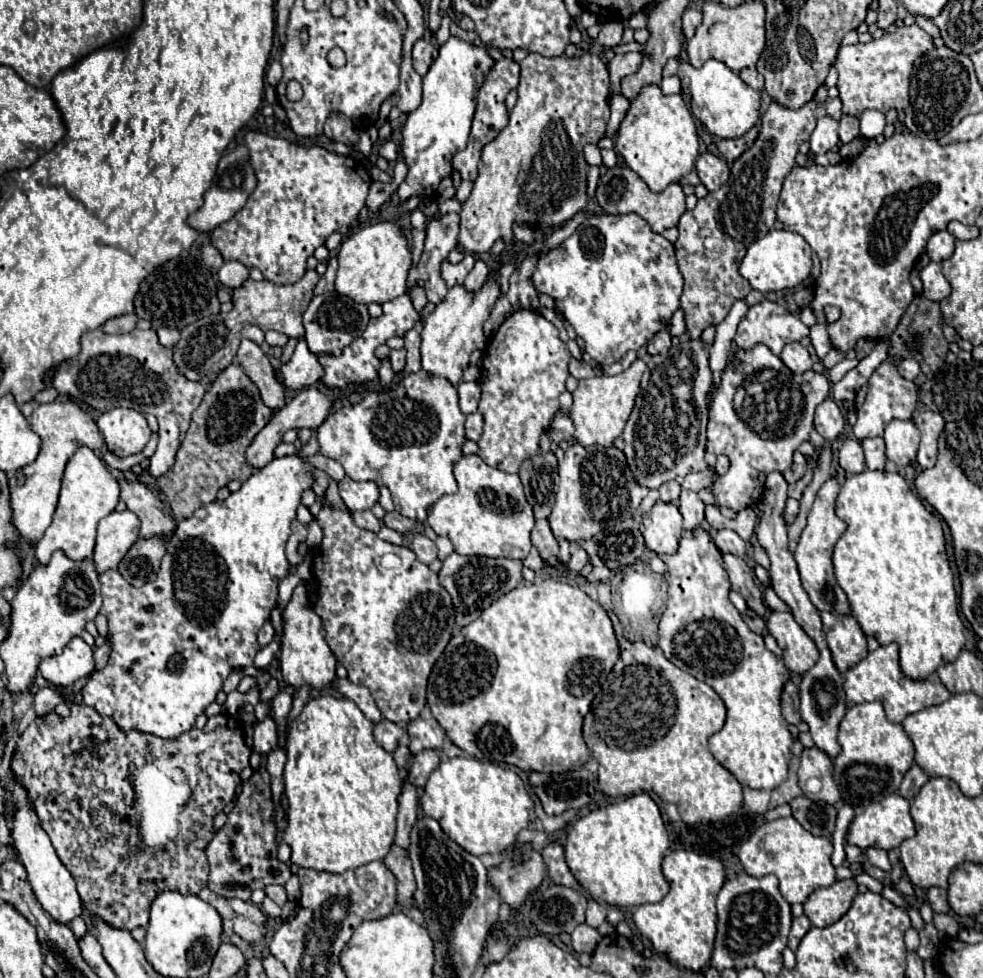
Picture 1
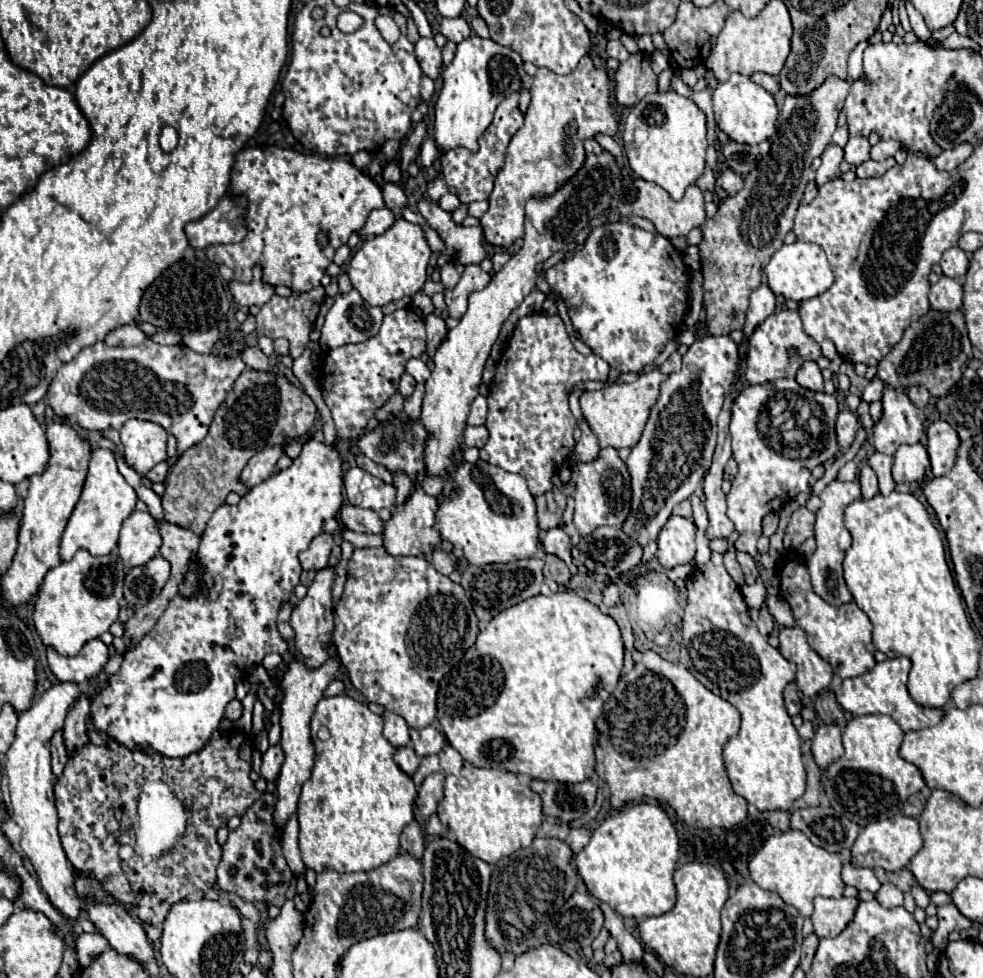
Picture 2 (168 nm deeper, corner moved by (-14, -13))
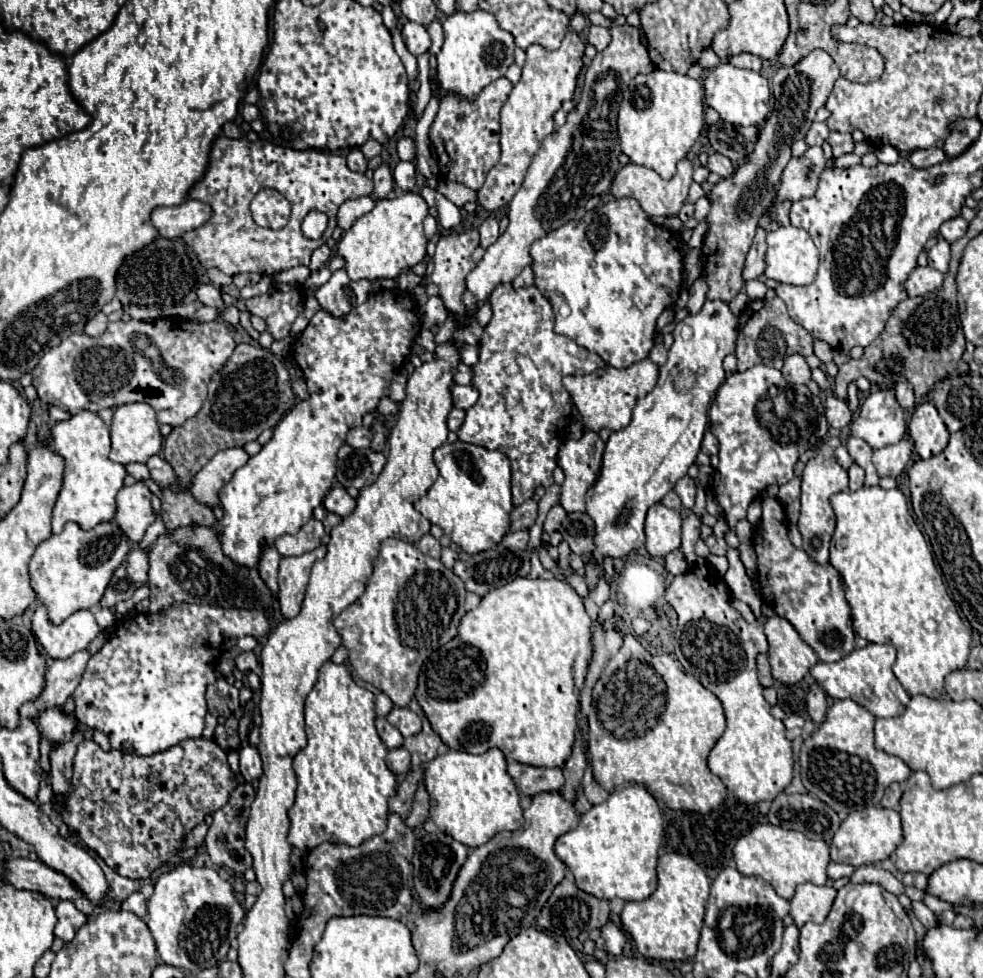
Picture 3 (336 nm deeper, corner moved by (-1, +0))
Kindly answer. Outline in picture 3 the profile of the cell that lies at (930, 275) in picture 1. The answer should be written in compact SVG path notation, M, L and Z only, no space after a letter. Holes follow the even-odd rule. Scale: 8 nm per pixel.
M916 266L912 270L912 274L906 280L906 292L908 296L920 296L920 294L928 294L930 290L936 290L938 286L942 286L944 274L926 266Z

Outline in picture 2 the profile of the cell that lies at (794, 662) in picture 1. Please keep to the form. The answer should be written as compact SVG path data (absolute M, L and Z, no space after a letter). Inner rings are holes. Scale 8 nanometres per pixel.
M787 627L779 633L779 651L785 659L797 665L797 687L805 697L815 697L827 689L833 679L833 669L807 643L807 635L799 627Z

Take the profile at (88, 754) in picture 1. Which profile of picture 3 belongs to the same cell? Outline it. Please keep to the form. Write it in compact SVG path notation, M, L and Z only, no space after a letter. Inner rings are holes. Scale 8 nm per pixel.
M192 738L158 754L160 756L154 758L122 754L120 750L104 752L96 742L84 740L74 756L72 790L66 798L58 800L64 804L60 816L70 830L80 834L90 850L98 852L110 868L116 868L116 872L126 878L148 878L152 870L178 854L184 834L202 822L206 814L222 808L230 798L230 790L236 786L236 778L226 762L226 752L214 740Z

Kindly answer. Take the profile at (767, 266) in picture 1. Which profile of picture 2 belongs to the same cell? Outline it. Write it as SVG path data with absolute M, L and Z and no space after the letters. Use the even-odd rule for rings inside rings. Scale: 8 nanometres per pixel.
M803 241L783 245L771 257L769 265L763 269L763 277L765 277L763 279L765 285L775 295L783 295L785 299L793 299L793 301L807 301L807 299L813 299L813 297L825 293L835 279L825 251L815 243L803 243Z

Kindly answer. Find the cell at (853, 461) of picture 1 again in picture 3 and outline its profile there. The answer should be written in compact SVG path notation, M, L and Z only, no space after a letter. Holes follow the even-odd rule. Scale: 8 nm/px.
M854 464L848 472L850 472L850 490L854 492L854 490L862 488L864 486L864 470L858 464Z

